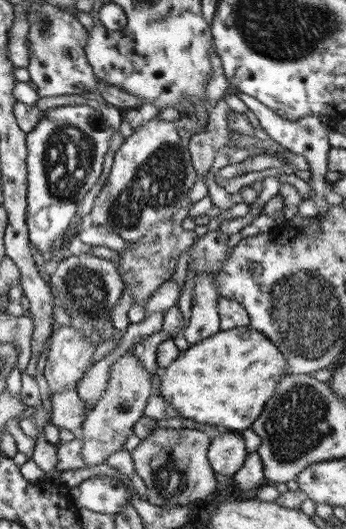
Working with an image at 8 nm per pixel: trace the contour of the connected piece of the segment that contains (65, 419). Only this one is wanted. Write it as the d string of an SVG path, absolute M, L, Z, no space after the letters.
M76 389L50 394L47 406L50 410L49 422L76 435L86 416L84 403L77 396Z

